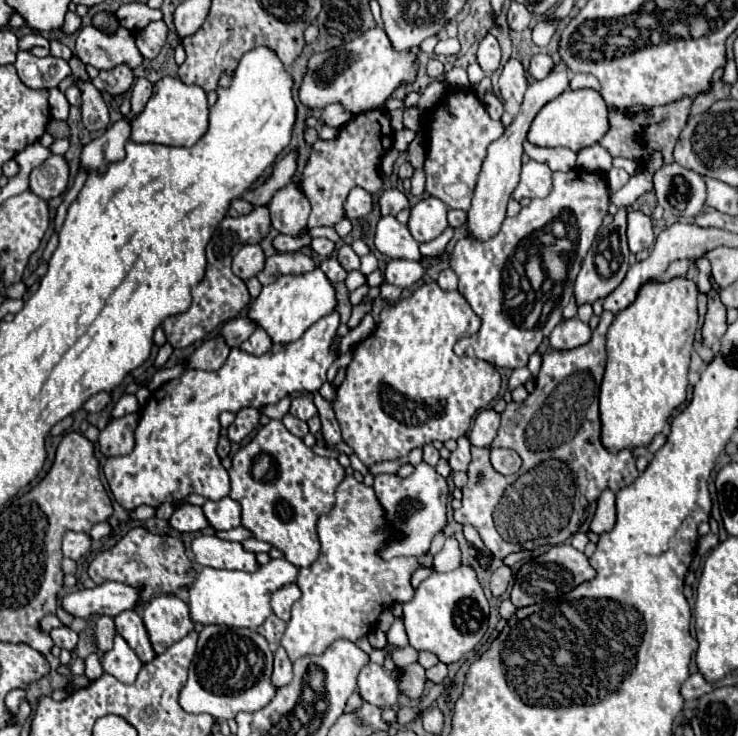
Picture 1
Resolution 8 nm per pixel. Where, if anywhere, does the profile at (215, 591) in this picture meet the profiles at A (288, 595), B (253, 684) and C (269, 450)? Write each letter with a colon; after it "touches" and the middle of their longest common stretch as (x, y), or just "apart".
A: touches (274, 593)
B: touches (230, 627)
C: touches (291, 562)

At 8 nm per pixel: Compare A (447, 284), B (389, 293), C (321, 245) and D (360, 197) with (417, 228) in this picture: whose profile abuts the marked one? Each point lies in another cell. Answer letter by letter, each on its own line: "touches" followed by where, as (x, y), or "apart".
A: apart
B: apart
C: apart
D: apart

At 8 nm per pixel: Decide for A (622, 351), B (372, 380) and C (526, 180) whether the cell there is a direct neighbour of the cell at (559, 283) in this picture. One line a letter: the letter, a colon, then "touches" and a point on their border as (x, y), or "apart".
A: apart
B: touches (472, 335)
C: touches (550, 189)

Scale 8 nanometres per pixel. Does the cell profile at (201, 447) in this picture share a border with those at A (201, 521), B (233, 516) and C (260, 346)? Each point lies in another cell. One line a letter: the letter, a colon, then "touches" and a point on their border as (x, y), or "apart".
A: touches (175, 510)
B: touches (218, 499)
C: touches (255, 354)

